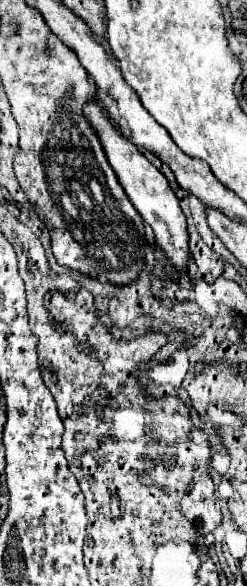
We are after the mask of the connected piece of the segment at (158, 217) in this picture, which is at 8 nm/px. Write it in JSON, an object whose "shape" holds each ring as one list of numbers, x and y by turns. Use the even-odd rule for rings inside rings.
{"shape":[[89,102,89,104,85,104,83,114,91,122,91,126,97,130,97,134,101,138,101,144,103,144,103,150,107,154,107,160,109,160,111,168,115,170,121,186,125,188,125,194,129,196,129,200,133,202,133,206,137,208,137,212,143,216,143,220,153,228,157,246,165,254,169,266,177,274,187,274,189,272,189,260,191,260,187,222,185,222,185,214,181,212,179,200,177,200,175,192,171,190,167,178,159,170,155,170,155,166,151,166,147,162,147,158,135,148,135,144,127,142,121,136,121,132,115,130,115,126,103,114,103,108,99,108,95,102]]}

